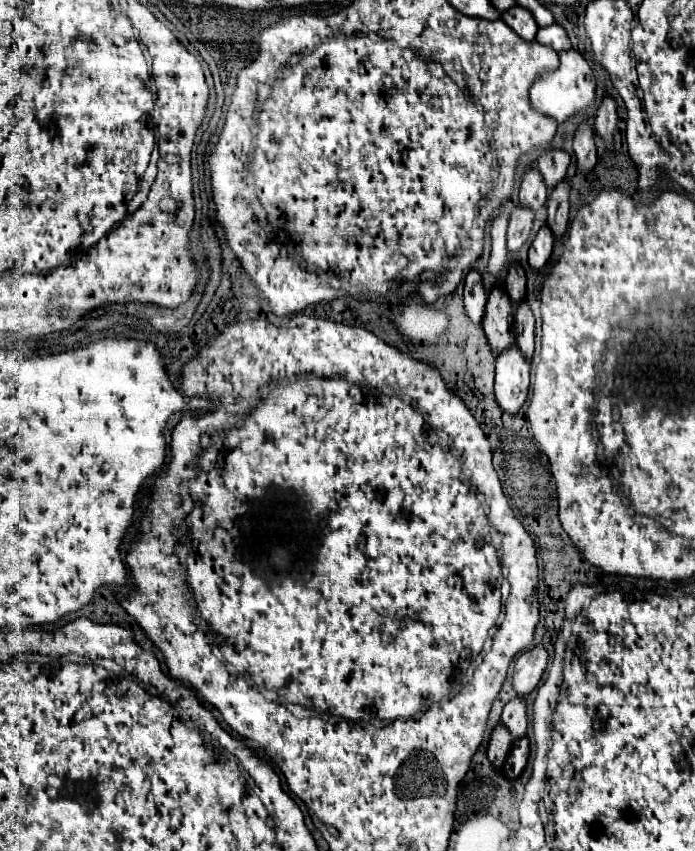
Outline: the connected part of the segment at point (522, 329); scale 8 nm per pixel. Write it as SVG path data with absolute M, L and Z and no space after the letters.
M529 304L517 306L515 312L515 344L523 352L525 360L531 362L533 358L533 330L535 330L535 320L529 310Z

